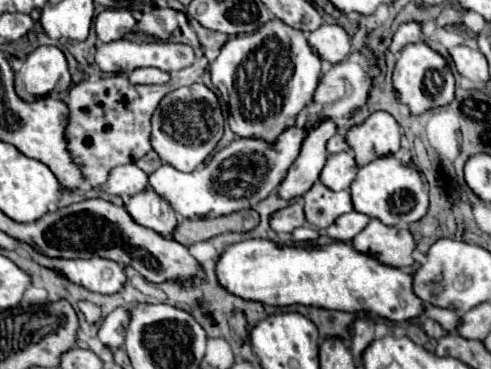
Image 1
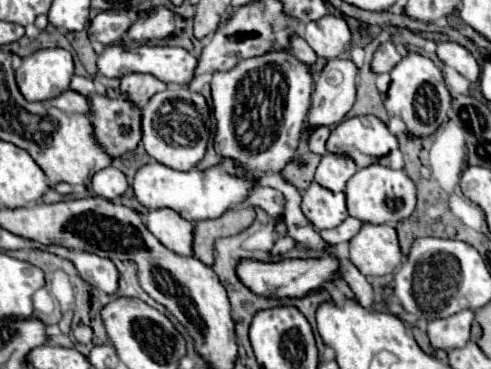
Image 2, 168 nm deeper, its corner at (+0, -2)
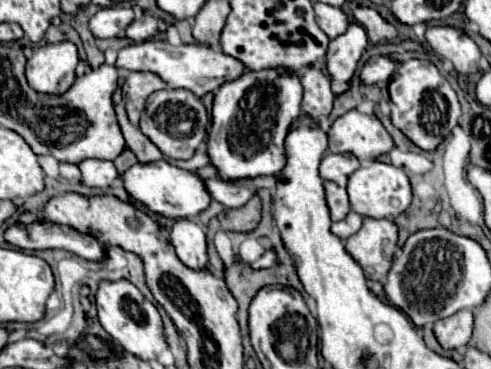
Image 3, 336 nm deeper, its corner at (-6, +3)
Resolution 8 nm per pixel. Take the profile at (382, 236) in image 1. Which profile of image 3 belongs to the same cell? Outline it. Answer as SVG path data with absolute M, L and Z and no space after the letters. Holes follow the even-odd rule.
M365 218L361 230L345 240L345 250L363 268L365 278L375 282L385 280L399 250L395 222Z

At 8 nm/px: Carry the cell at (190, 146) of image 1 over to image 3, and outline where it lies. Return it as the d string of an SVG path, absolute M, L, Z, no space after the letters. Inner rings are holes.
M159 90L147 98L145 112L139 122L141 132L171 160L189 160L209 130L207 108L191 90Z

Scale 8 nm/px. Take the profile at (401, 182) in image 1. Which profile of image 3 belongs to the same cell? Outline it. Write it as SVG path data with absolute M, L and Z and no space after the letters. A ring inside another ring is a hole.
M373 160L351 174L347 184L347 194L349 194L351 210L371 218L397 218L411 204L411 184L405 170L379 160Z

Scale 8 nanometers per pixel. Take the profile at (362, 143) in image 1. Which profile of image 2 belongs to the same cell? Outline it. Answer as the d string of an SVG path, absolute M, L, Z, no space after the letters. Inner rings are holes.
M373 115L351 117L341 121L325 143L329 153L351 157L357 167L367 167L375 159L397 149L397 139Z

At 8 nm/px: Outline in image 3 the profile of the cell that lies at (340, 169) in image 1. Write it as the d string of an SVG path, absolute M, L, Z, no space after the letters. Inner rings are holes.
M327 154L321 160L319 166L319 174L323 180L331 180L337 182L339 186L347 186L349 176L359 168L359 160L353 154Z

